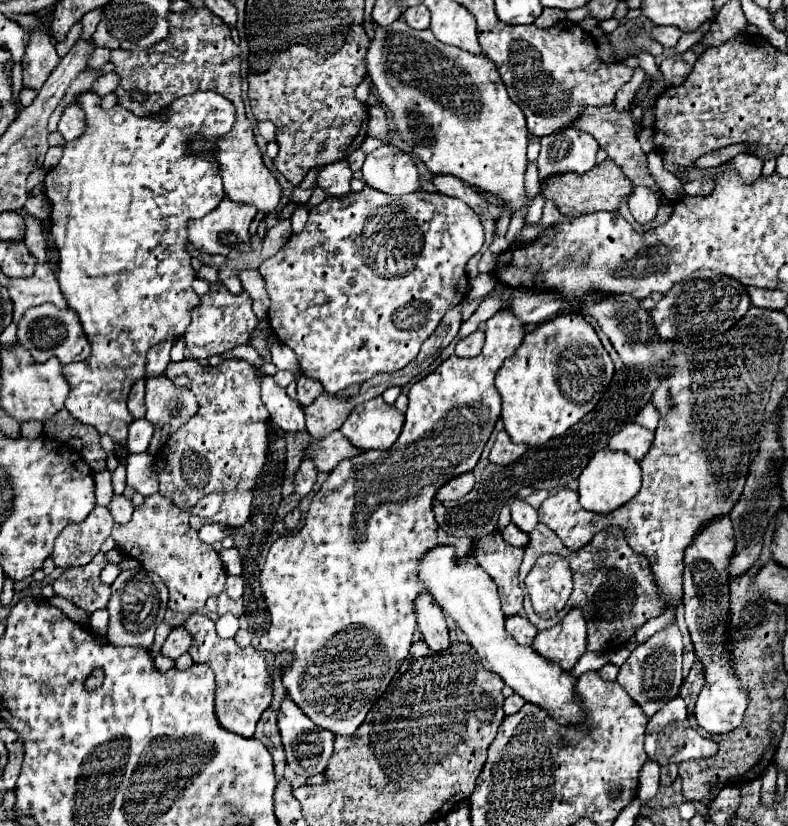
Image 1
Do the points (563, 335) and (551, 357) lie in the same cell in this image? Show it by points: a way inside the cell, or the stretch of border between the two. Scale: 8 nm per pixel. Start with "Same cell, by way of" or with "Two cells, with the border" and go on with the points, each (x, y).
Same cell, by way of (560, 347)

